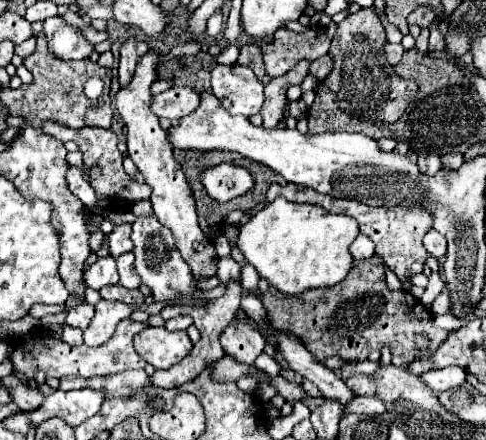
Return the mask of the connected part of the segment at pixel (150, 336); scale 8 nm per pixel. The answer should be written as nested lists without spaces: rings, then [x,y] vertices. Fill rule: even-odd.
[[[150,327],[134,337],[134,347],[154,369],[170,369],[192,351],[192,341],[186,331]]]

